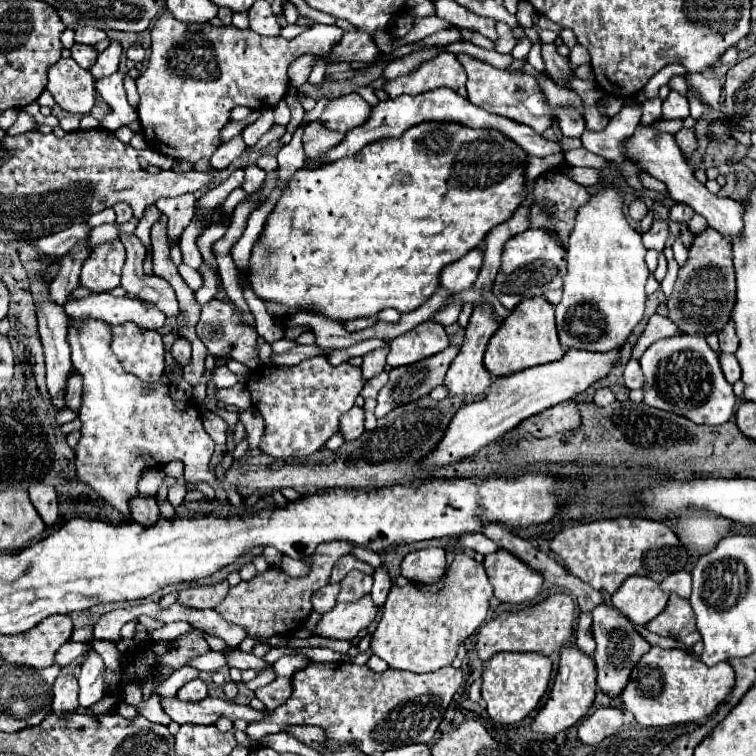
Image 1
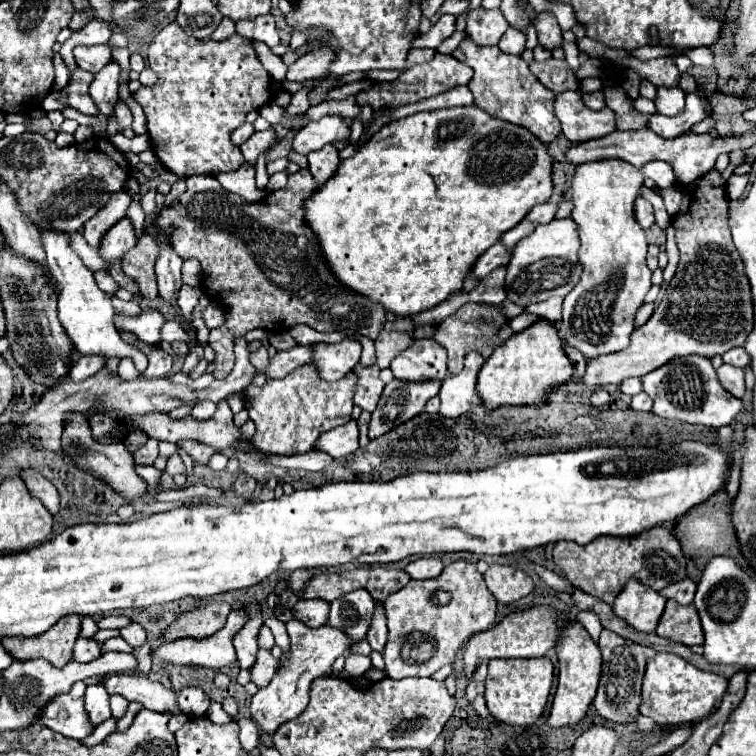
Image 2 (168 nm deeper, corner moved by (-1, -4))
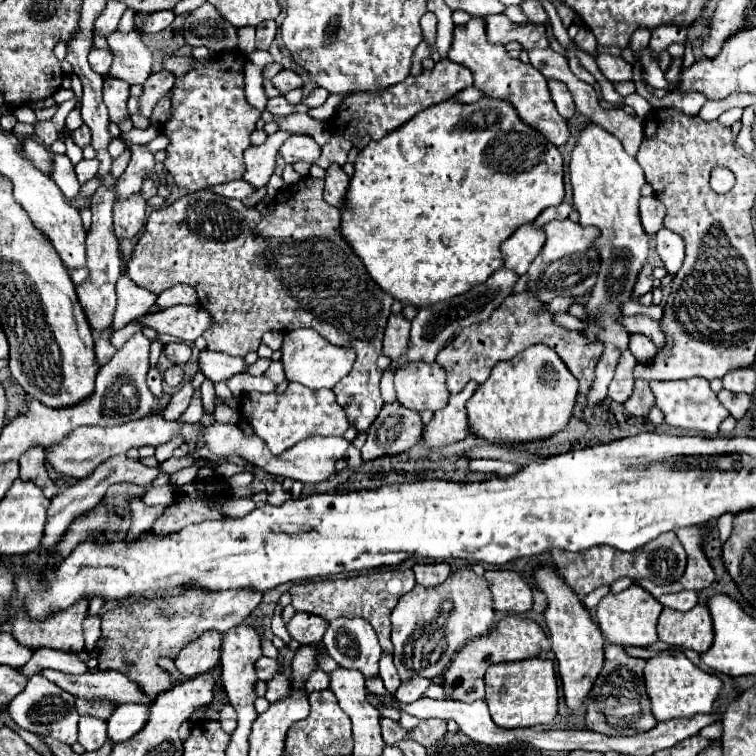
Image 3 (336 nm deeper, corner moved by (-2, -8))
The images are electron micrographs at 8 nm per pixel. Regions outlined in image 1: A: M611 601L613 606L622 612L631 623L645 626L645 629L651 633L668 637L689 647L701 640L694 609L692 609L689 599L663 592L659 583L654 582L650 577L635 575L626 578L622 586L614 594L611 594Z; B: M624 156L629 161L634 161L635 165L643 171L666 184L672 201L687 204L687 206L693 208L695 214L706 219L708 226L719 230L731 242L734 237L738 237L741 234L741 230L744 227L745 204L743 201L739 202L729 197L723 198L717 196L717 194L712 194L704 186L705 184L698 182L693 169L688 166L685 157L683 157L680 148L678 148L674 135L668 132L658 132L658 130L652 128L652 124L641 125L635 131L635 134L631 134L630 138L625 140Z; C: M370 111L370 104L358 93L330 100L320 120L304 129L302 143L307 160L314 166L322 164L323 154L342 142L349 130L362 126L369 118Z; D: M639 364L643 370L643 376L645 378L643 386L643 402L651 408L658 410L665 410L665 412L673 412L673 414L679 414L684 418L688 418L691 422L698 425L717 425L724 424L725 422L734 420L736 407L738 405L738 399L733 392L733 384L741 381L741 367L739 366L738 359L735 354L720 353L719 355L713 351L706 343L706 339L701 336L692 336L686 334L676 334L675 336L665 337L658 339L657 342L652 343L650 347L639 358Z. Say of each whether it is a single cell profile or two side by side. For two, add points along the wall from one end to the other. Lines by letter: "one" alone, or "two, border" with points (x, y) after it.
A: two, border (669, 593), (663, 608), (644, 625)
B: one
C: two, border (320, 120), (326, 128), (337, 130), (343, 135)
D: two, border (719, 355), (718, 360), (721, 371), (732, 385)

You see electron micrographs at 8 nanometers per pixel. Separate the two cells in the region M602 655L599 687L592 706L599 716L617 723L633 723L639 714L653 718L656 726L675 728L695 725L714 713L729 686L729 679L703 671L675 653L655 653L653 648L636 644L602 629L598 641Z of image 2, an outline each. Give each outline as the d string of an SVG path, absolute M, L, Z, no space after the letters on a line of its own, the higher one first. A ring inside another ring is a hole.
M602 629L598 646L602 655L602 668L599 687L592 706L599 716L614 724L633 723L640 714L639 705L646 665L648 660L655 656L655 650L618 636L609 629Z
M656 653L648 660L642 681L639 713L653 718L656 726L675 728L695 725L714 713L729 686L729 679L714 672L703 671L675 653Z

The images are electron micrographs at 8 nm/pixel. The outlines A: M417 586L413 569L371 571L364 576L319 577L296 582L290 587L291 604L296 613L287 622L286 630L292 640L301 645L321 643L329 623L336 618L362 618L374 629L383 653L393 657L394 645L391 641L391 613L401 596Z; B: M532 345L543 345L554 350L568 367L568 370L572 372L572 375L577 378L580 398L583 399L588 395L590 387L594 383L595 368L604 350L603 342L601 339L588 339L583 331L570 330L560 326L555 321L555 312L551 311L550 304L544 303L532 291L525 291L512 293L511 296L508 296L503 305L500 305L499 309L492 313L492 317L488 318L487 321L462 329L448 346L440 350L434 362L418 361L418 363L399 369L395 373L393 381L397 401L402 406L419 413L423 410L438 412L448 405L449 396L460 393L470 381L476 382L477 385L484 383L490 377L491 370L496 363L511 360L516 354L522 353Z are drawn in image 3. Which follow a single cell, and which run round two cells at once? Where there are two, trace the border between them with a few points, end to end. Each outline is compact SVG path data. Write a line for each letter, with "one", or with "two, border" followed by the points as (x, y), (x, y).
A: two, border (297, 611), (314, 613), (329, 622)
B: two, border (434, 361), (444, 371), (444, 381), (450, 395)

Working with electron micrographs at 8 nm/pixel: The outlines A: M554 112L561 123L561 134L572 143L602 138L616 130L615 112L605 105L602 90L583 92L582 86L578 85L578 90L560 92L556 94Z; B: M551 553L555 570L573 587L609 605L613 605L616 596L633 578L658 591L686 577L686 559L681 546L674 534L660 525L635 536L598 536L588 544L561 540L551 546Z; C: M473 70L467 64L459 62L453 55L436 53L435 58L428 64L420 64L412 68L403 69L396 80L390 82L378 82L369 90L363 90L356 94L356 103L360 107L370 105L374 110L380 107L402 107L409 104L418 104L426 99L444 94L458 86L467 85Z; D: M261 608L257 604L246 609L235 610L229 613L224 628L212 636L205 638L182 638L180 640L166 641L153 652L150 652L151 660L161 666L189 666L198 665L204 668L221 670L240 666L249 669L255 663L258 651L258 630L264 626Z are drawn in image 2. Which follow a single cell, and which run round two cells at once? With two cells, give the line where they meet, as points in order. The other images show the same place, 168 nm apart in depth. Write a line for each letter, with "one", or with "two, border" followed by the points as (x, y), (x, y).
A: two, border (583, 92), (581, 98), (591, 109), (598, 110), (605, 106)
B: one
C: one
D: two, border (246, 609), (247, 619), (231, 636), (231, 644), (238, 664)

